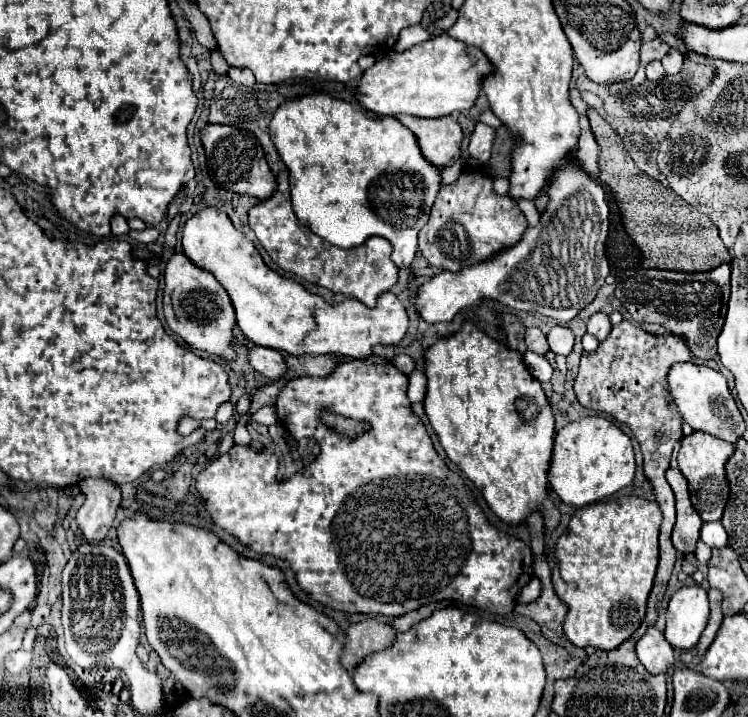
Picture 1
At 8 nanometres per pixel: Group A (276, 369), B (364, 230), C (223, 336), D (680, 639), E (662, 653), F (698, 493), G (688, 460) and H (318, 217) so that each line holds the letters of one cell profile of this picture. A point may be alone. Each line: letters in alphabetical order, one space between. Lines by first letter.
A
B H
C
D
E
F G

